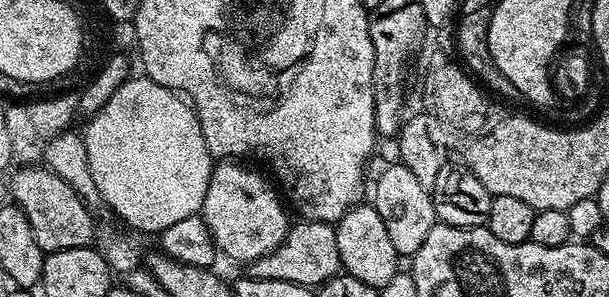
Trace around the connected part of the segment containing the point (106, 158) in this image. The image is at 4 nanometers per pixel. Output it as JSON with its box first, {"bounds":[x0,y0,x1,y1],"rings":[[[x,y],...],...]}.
{"bounds":[84,78,212,234],"rings":[[[148,78],[141,79],[125,80],[120,90],[104,102],[100,111],[85,121],[84,139],[88,166],[92,170],[96,190],[100,190],[102,195],[102,204],[110,207],[126,223],[123,225],[129,226],[135,233],[161,234],[175,222],[201,213],[204,194],[208,194],[212,157],[193,107],[171,88],[160,86]]]}

